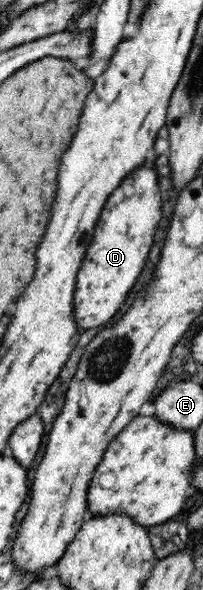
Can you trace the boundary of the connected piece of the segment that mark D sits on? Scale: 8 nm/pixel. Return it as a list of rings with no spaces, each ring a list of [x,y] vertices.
[[[149,161],[139,169],[127,174],[120,186],[108,197],[93,230],[90,246],[87,248],[84,261],[77,273],[74,294],[74,318],[79,326],[80,334],[110,322],[116,316],[116,312],[120,310],[120,306],[126,302],[128,294],[145,266],[160,216],[162,216],[162,194],[160,194],[159,178],[156,169]]]

